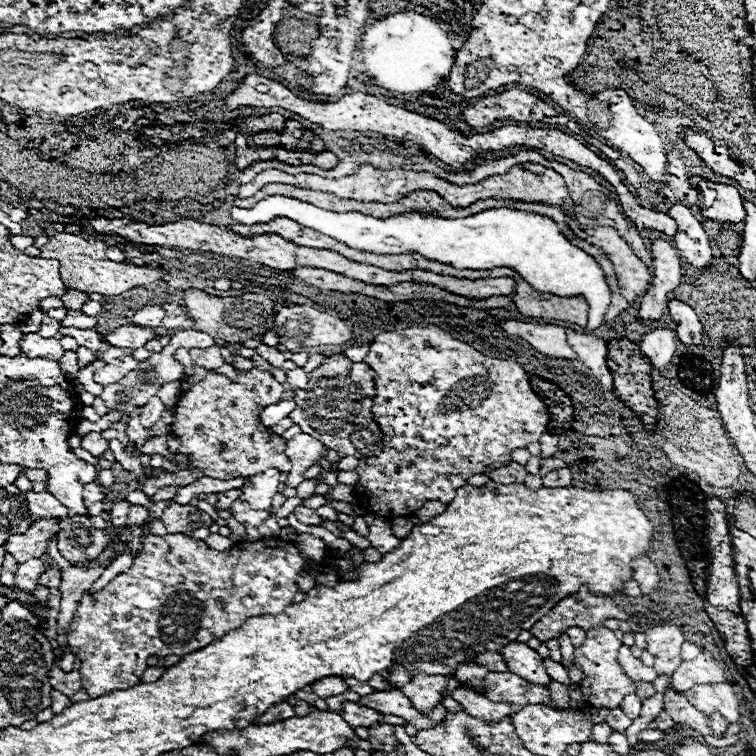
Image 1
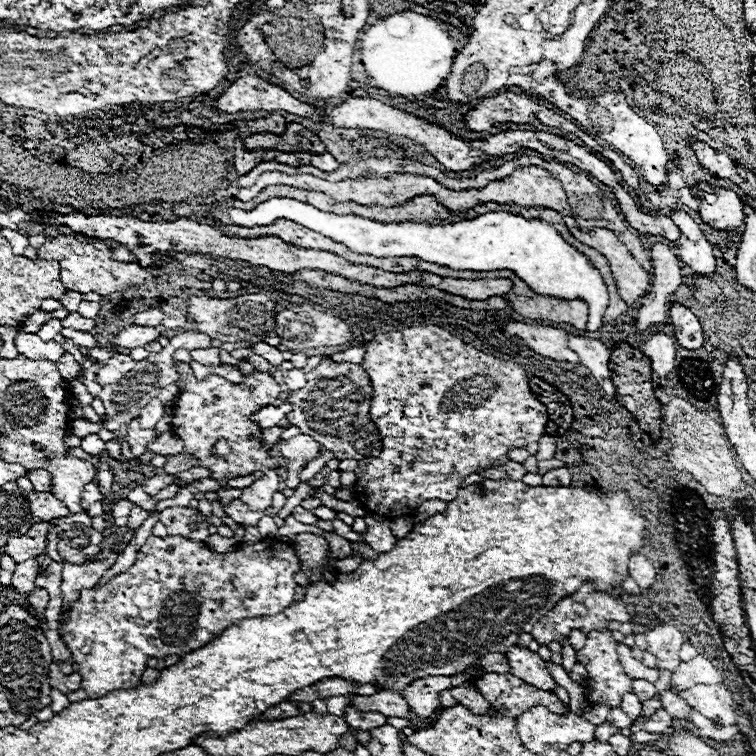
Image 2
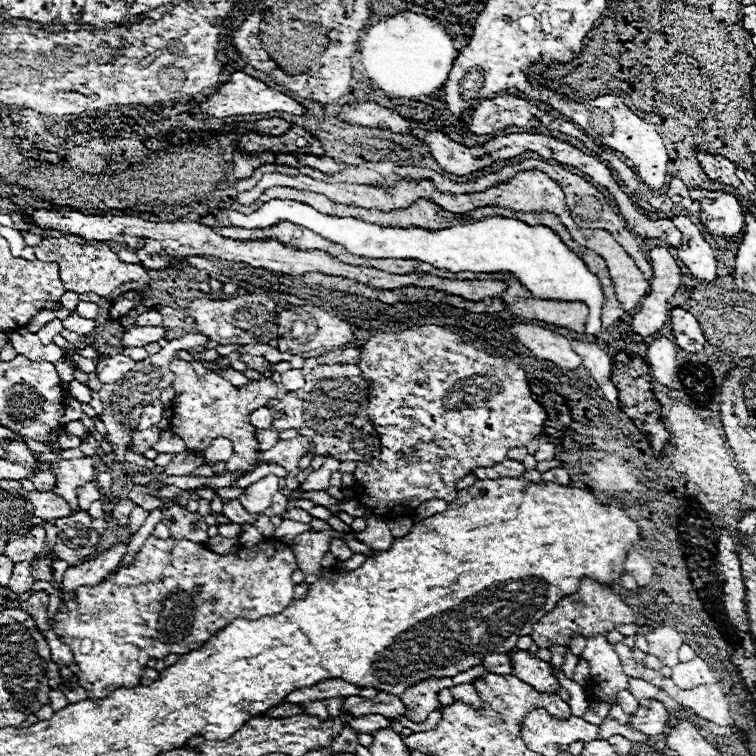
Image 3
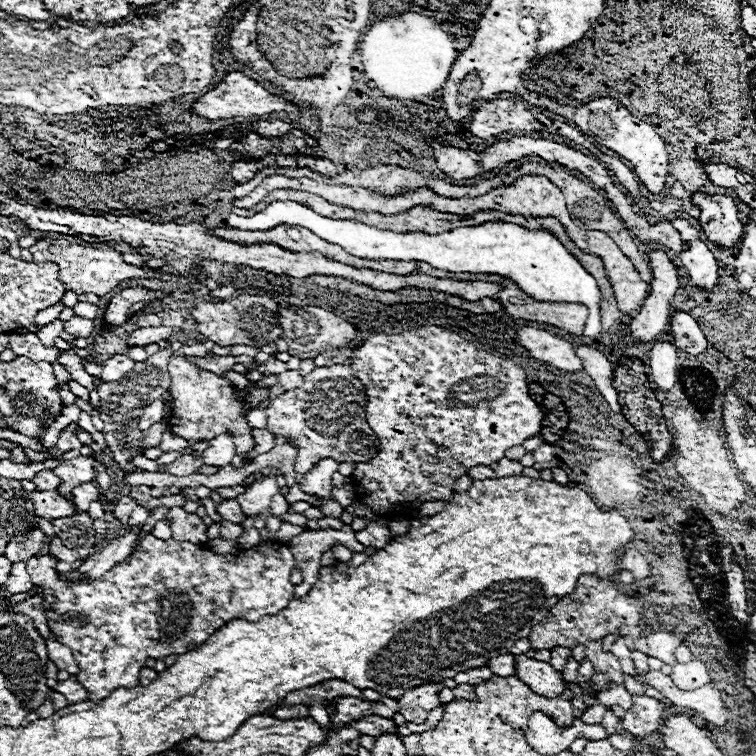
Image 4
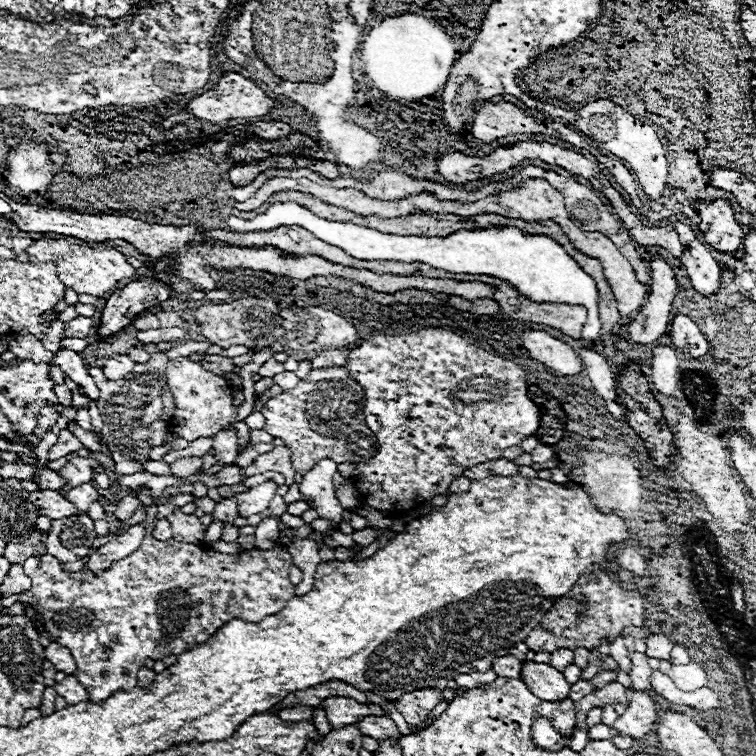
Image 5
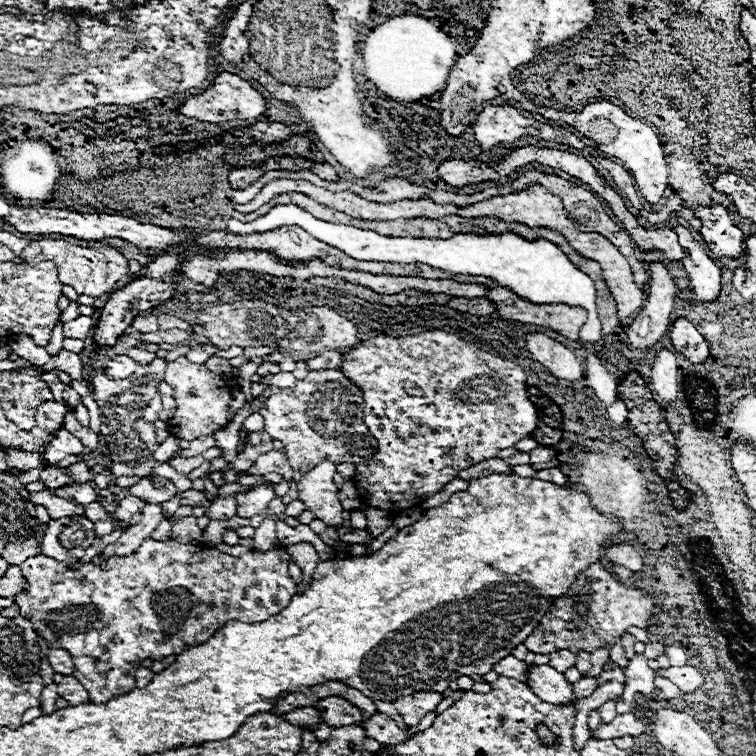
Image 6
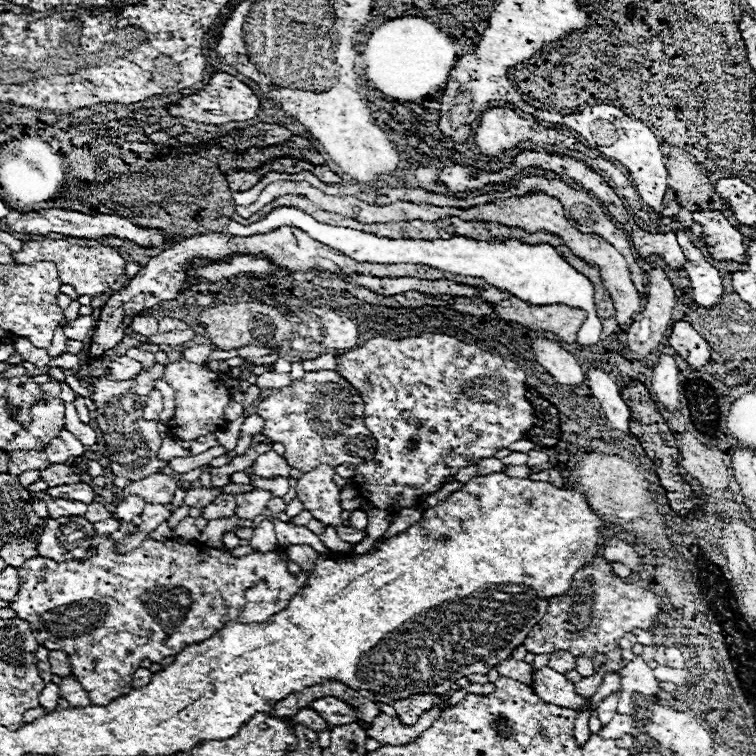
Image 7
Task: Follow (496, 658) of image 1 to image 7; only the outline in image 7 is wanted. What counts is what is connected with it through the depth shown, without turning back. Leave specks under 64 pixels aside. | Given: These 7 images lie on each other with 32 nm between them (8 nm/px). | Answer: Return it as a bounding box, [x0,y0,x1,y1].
[494,656,532,684]

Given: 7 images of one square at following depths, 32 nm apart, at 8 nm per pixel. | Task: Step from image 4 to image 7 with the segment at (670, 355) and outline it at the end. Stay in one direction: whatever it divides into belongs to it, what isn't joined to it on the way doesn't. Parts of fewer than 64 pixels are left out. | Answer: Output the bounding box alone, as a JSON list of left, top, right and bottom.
[652,354,678,410]

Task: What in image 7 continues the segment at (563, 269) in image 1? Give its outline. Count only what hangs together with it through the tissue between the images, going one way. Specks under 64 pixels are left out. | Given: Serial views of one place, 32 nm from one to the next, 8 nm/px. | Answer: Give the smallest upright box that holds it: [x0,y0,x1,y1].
[228,206,602,346]

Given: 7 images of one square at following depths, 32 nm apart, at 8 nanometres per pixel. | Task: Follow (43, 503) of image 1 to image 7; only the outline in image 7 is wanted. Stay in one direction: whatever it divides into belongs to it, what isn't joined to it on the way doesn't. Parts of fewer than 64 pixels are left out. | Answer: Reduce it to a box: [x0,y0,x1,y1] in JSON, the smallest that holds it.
[34,492,86,518]

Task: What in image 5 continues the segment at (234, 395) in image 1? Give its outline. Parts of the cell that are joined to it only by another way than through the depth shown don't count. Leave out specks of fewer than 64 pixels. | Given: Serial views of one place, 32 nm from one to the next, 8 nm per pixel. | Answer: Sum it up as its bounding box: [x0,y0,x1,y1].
[168,356,250,452]

